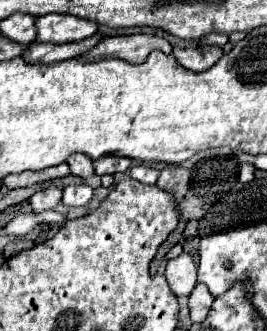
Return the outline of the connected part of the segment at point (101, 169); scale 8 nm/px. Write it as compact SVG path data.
M101 156L93 164L95 164L95 174L99 174L99 176L119 174L119 172L127 172L131 168L129 158L117 158L117 156Z

